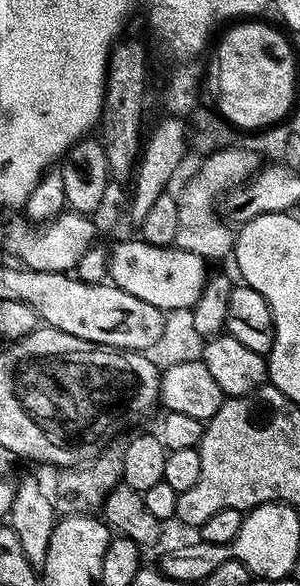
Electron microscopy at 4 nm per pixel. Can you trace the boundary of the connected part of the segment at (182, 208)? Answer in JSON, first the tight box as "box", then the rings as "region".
{"box":[177,148,257,260],"region":[[[230,148],[219,150],[206,155],[202,159],[203,167],[187,182],[183,191],[178,191],[179,199],[179,237],[177,246],[180,250],[188,250],[194,254],[200,254],[205,260],[211,258],[223,258],[232,253],[233,230],[222,217],[215,215],[215,201],[220,201],[221,196],[226,195],[234,188],[242,185],[251,178],[257,170],[255,164],[256,155],[250,149]]]}

